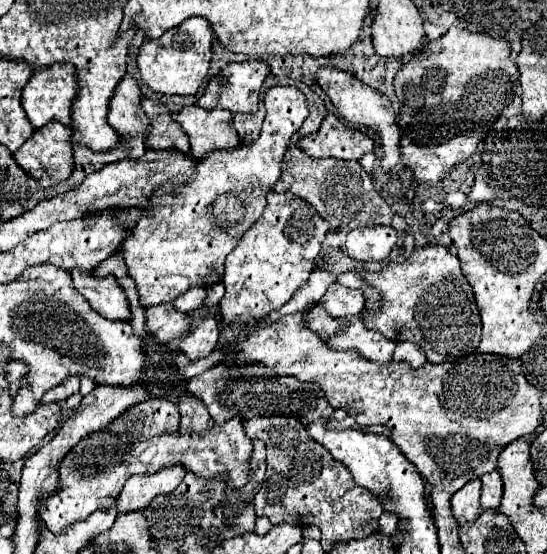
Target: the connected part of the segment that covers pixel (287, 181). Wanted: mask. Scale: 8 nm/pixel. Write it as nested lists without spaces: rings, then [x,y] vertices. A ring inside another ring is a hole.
[[[268,76],[264,80],[264,86],[270,88],[272,84],[288,84],[288,86],[296,86],[298,90],[304,92],[306,102],[308,102],[308,118],[304,120],[304,126],[290,138],[288,142],[288,150],[284,154],[284,162],[282,162],[282,174],[280,180],[274,184],[272,190],[276,192],[292,192],[300,198],[304,198],[308,204],[312,204],[318,214],[330,224],[330,230],[326,234],[322,252],[316,256],[314,268],[316,270],[328,270],[332,274],[340,274],[340,272],[348,272],[348,270],[368,270],[368,272],[376,272],[382,270],[382,264],[396,264],[396,262],[404,262],[412,252],[414,252],[414,235],[411,228],[404,222],[404,218],[400,218],[398,214],[392,216],[392,208],[390,204],[374,190],[372,186],[372,178],[370,174],[358,164],[358,162],[346,162],[346,160],[336,160],[336,158],[324,158],[324,160],[314,160],[310,156],[306,156],[302,150],[298,150],[298,140],[302,136],[312,134],[314,130],[318,130],[318,126],[322,124],[324,116],[326,116],[326,106],[322,102],[322,98],[310,90],[310,86],[302,84],[300,80],[290,80],[290,78],[278,78],[278,76]],[[378,224],[390,224],[400,234],[394,250],[391,251],[390,256],[382,262],[382,264],[360,264],[348,258],[344,254],[344,240],[346,234],[354,228],[362,228],[362,226],[378,226]]]

